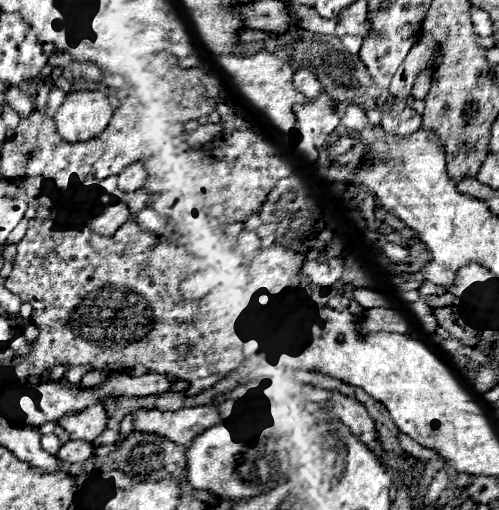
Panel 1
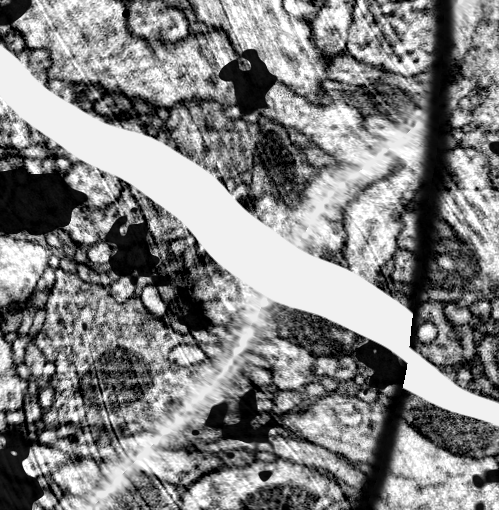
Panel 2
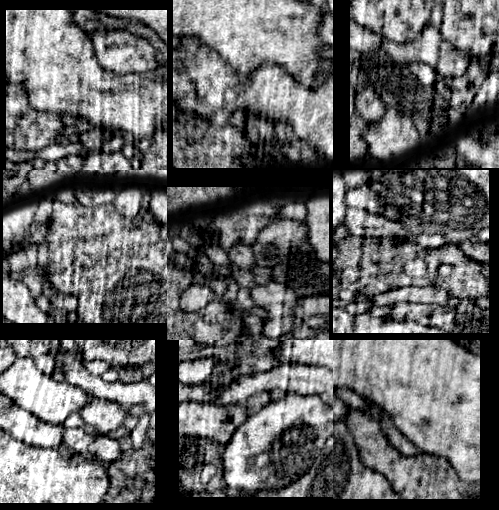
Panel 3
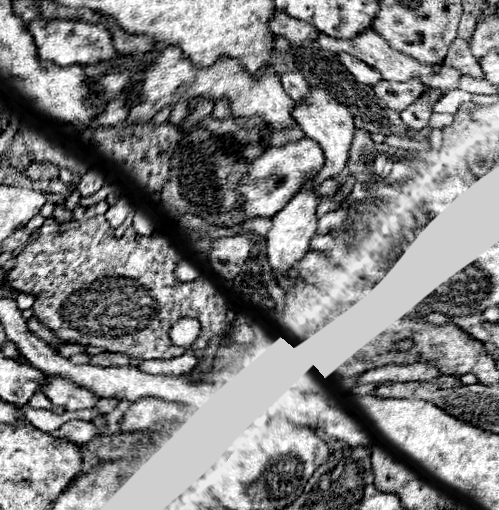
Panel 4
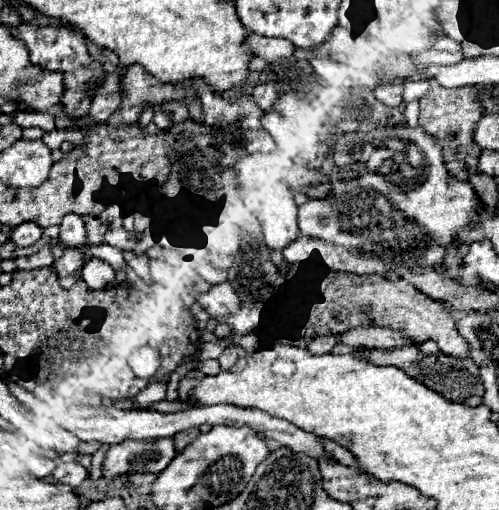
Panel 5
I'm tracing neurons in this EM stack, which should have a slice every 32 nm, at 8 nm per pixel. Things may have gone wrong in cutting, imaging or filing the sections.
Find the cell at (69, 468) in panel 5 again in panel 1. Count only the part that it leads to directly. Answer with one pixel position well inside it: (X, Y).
(75, 451)

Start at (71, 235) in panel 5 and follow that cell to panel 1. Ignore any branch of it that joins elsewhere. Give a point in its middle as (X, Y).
(132, 177)

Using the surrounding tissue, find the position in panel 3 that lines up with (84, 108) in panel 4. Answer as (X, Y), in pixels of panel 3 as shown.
(141, 113)

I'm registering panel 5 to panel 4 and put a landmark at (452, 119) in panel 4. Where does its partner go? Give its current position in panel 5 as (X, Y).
(425, 87)

